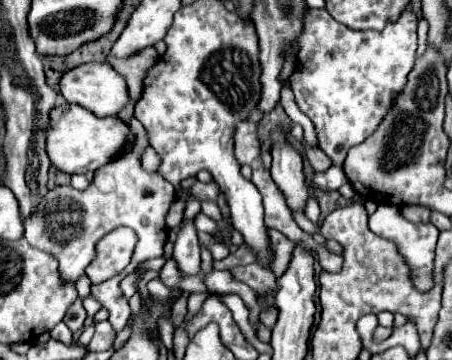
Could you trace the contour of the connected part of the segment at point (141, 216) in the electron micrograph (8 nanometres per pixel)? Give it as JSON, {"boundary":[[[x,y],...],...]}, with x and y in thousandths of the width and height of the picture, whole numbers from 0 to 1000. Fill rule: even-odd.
{"boundary":[[[299,325],[285,336],[285,347],[294,364],[290,397],[246,453],[210,475],[210,492],[188,531],[170,531],[162,519],[126,519],[100,542],[100,553],[86,564],[82,592],[55,608],[55,664],[64,669],[64,681],[122,708],[131,725],[135,781],[162,792],[175,769],[188,764],[188,742],[210,714],[210,675],[232,647],[268,625],[290,631],[303,647],[308,669],[294,697],[294,719],[272,753],[272,764],[254,764],[232,786],[201,792],[206,831],[215,831],[232,858],[241,858],[241,897],[254,919],[268,919],[290,875],[285,842],[268,819],[263,781],[277,764],[294,758],[308,731],[361,708],[361,686],[369,675],[365,597],[374,592],[374,575],[387,553],[387,525],[374,503],[365,503],[352,481],[330,481],[312,464],[308,431],[325,408],[325,375],[316,347]]]}

